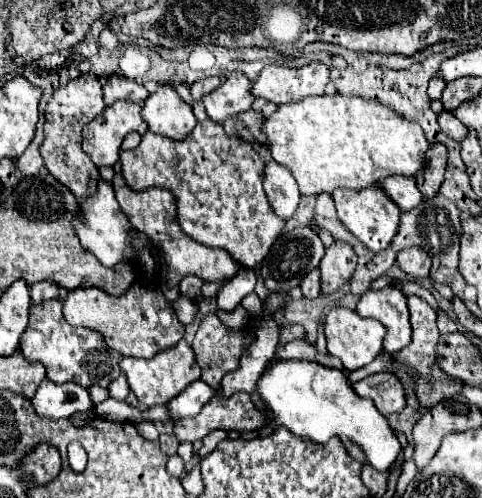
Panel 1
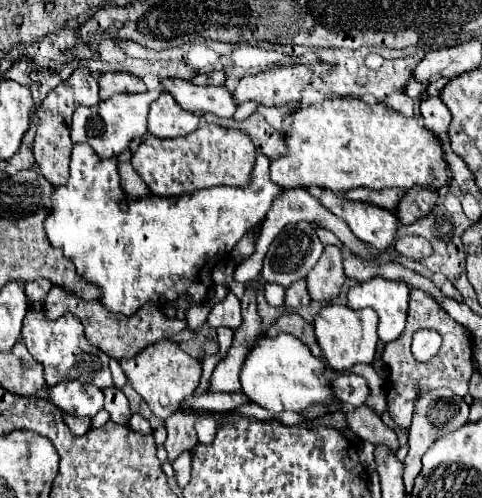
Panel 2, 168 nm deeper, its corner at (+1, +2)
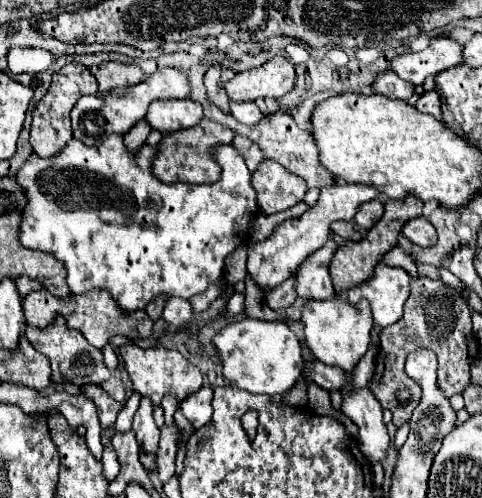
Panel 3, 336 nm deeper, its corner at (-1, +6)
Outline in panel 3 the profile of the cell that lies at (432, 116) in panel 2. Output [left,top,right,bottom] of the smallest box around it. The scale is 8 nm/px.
[416,92,442,120]

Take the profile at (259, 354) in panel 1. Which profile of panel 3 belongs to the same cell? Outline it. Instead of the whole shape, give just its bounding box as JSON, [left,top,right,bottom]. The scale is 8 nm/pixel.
[248,184,380,286]

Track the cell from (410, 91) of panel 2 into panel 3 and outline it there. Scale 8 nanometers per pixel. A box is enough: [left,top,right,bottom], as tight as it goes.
[372,70,414,100]

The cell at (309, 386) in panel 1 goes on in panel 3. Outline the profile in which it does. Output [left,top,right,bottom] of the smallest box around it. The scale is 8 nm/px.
[214,318,306,396]

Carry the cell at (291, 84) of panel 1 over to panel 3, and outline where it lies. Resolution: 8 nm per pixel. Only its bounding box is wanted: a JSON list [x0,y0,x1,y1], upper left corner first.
[226,58,296,102]

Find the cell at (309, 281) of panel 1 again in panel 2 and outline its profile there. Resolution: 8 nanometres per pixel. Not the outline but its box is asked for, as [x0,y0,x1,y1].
[284,280,310,310]

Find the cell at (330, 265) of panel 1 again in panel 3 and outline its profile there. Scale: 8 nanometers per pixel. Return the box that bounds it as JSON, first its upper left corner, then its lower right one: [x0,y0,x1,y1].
[296,240,338,300]

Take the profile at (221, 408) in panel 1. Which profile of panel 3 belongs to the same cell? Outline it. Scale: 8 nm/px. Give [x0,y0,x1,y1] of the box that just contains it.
[156,424,180,482]

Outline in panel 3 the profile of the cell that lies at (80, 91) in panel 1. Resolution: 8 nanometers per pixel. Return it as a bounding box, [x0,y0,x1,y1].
[30,62,98,158]

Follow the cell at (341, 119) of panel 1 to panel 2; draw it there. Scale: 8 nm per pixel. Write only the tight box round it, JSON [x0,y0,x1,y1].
[270,98,448,192]

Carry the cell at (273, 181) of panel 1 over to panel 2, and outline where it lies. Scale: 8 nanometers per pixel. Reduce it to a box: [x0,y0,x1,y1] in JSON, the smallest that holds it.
[44,144,282,316]

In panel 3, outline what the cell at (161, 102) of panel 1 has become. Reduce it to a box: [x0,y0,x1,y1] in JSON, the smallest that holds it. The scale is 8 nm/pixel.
[146,100,202,134]

